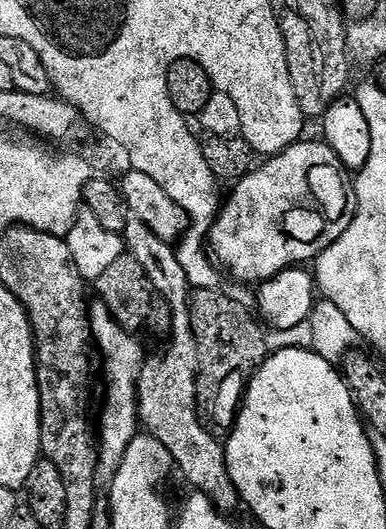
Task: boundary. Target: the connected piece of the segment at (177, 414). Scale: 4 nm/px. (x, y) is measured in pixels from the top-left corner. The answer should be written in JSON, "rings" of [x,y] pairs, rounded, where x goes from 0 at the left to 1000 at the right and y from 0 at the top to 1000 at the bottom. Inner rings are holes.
{"rings":[[[337,401],[329,425],[313,442],[326,476],[350,484],[383,516],[399,548],[446,577],[448,603],[438,616],[438,664],[420,671],[389,669],[360,713],[355,730],[355,783],[360,800],[443,856],[456,888],[500,919],[503,930],[539,936],[575,970],[604,970],[619,958],[619,938],[593,900],[583,847],[575,832],[557,828],[521,803],[510,786],[510,699],[516,660],[495,622],[495,544],[479,510],[459,486],[451,465],[427,459],[381,431],[358,406]]]}

